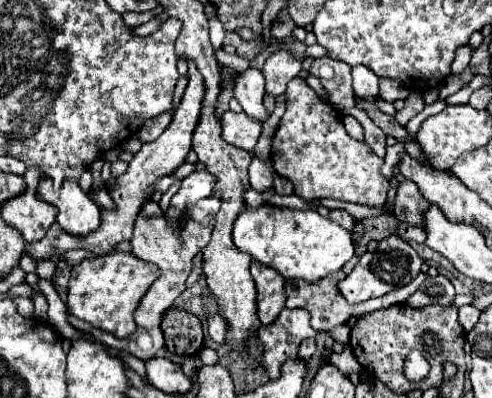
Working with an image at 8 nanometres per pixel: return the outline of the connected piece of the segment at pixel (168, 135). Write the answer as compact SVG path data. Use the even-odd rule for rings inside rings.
M189 61L189 85L181 97L181 103L177 105L177 109L173 111L171 123L167 125L167 129L151 143L143 143L143 147L139 149L139 153L133 155L133 159L129 161L129 167L123 175L119 175L113 183L107 185L107 191L111 195L111 199L115 201L115 211L101 211L101 227L91 233L89 237L75 237L69 233L63 233L63 229L55 223L47 235L41 241L33 241L27 245L27 255L33 261L45 261L51 259L55 253L65 253L71 249L87 249L95 255L107 255L111 253L121 241L129 241L133 235L133 223L135 217L139 215L139 209L143 207L143 203L147 203L151 199L151 195L155 193L155 181L159 177L165 175L173 175L173 171L185 163L187 153L191 151L191 135L199 123L201 117L201 107L203 107L203 95L205 95L205 83L203 83L203 75L197 71L195 63Z

